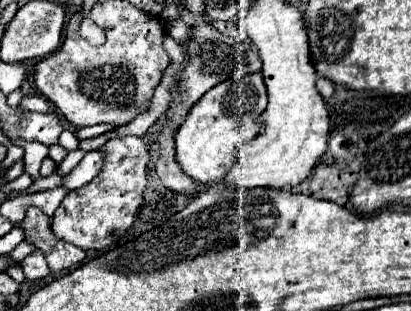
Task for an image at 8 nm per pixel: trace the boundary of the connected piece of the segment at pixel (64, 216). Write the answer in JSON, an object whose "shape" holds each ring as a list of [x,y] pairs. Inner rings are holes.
{"shape":[[[113,138],[101,148],[101,154],[101,172],[89,184],[69,192],[63,198],[63,208],[57,208],[51,220],[55,238],[69,242],[81,250],[103,250],[117,242],[135,222],[135,214],[143,202],[149,162],[149,152],[143,138]]]}

